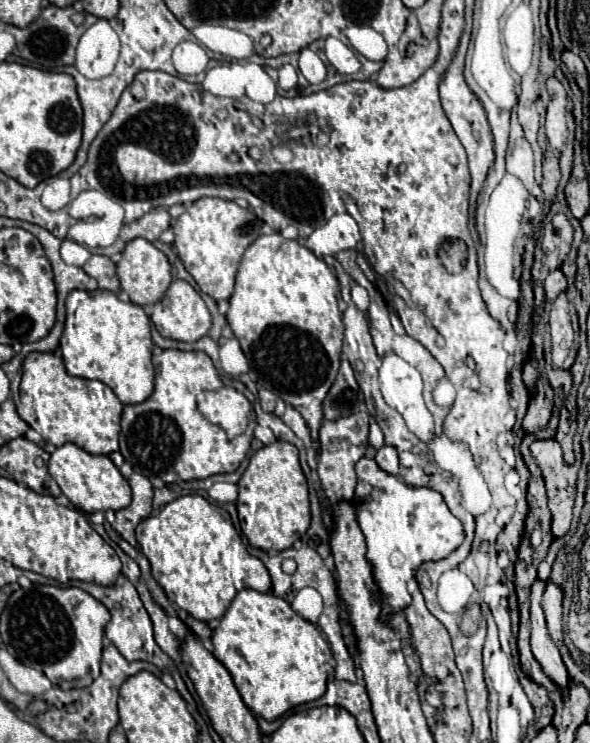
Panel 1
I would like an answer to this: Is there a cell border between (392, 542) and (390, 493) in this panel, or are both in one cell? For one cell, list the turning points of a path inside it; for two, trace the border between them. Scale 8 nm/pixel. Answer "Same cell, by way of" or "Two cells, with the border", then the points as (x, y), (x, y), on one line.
Same cell, by way of (396, 518)

